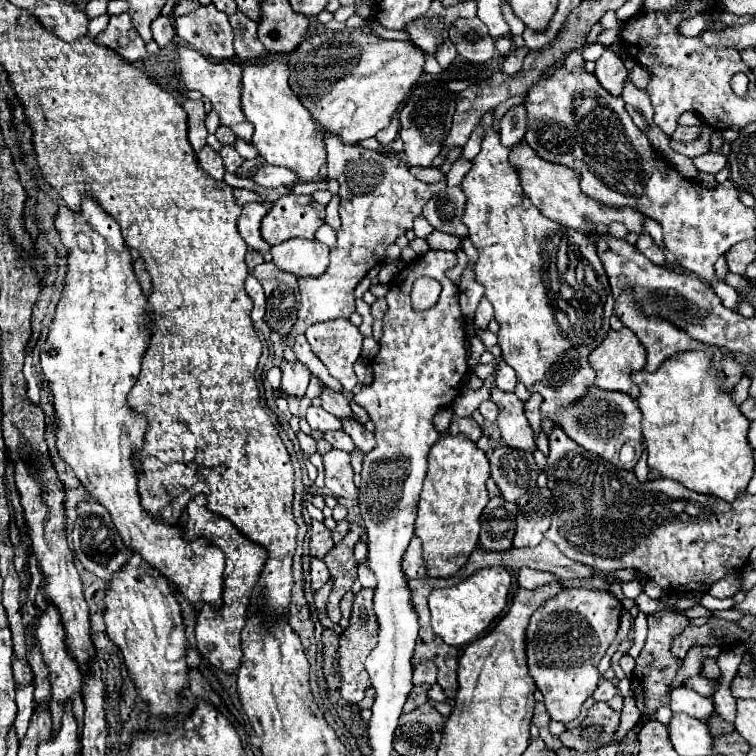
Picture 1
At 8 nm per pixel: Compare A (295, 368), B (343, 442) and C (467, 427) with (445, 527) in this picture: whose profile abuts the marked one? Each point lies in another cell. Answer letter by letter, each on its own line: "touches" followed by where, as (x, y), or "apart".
A: apart
B: apart
C: touches (461, 435)

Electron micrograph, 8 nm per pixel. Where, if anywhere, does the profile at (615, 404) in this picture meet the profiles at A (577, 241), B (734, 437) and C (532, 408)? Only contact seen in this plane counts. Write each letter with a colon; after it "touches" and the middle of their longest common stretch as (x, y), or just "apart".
A: touches (570, 405)
B: touches (640, 423)
C: apart

